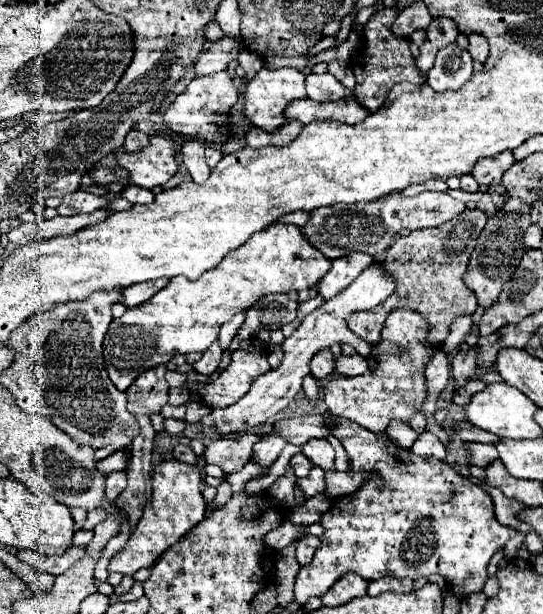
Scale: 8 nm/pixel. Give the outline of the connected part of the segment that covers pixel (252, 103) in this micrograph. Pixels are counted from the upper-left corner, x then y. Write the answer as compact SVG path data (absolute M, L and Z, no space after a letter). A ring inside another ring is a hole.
M281 67L281 69L261 69L253 79L245 83L245 117L251 119L253 125L257 125L263 131L275 131L277 127L285 125L283 109L293 99L307 97L305 93L305 75L303 71L297 71L293 67Z

